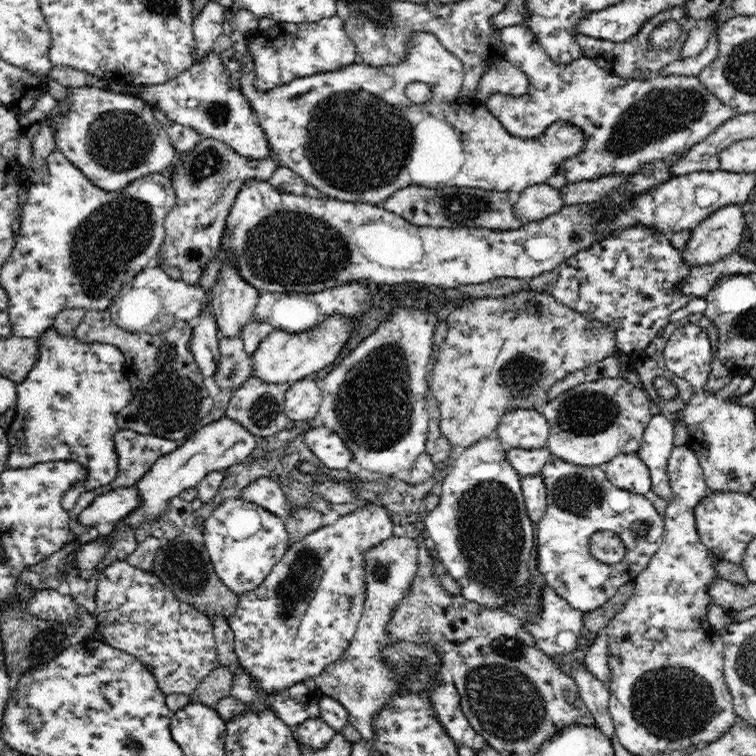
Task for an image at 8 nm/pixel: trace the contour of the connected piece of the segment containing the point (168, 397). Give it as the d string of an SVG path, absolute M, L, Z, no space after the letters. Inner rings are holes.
M107 310L85 312L84 321L75 329L76 339L90 344L97 342L117 346L125 354L124 373L132 379L133 397L128 406L118 411L117 425L120 429L183 441L195 430L194 426L210 414L212 397L204 386L204 376L192 350L189 350L192 325L191 322L181 321L164 334L134 334L112 323Z

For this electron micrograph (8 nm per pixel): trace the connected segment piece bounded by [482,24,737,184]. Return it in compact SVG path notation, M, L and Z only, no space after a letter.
M523 24L498 29L505 47L504 59L526 74L530 87L526 94L519 97L494 94L483 103L485 111L492 114L502 127L518 138L540 137L549 130L554 122L568 122L578 126L584 133L582 152L572 158L562 160L558 166L568 183L597 181L608 174L634 174L644 164L659 159L671 159L687 151L691 146L702 142L714 130L735 118L737 113L714 94L710 93L693 75L660 75L651 80L624 79L611 75L590 58L578 58L570 64L553 62L544 47L529 28Z

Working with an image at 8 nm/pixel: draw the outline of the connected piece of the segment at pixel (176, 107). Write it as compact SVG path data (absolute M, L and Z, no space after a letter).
M216 53L208 54L200 62L195 62L189 70L182 72L177 78L164 84L146 85L146 88L141 91L137 90L137 86L128 86L125 89L121 89L123 92L127 91L130 95L138 97L149 107L158 107L158 110L164 112L164 115L172 123L193 128L198 134L201 134L202 138L215 138L220 142L226 143L243 157L258 161L272 156L267 136L260 125L258 116L251 110L250 104L241 91L236 90L230 84L229 72L224 62L222 62L222 58L219 58Z

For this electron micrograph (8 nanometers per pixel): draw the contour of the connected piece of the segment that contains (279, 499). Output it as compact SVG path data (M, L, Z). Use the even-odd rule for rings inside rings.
M260 477L241 489L244 499L258 503L272 514L278 515L285 522L286 516L291 512L290 503L282 492L280 485L270 478Z

